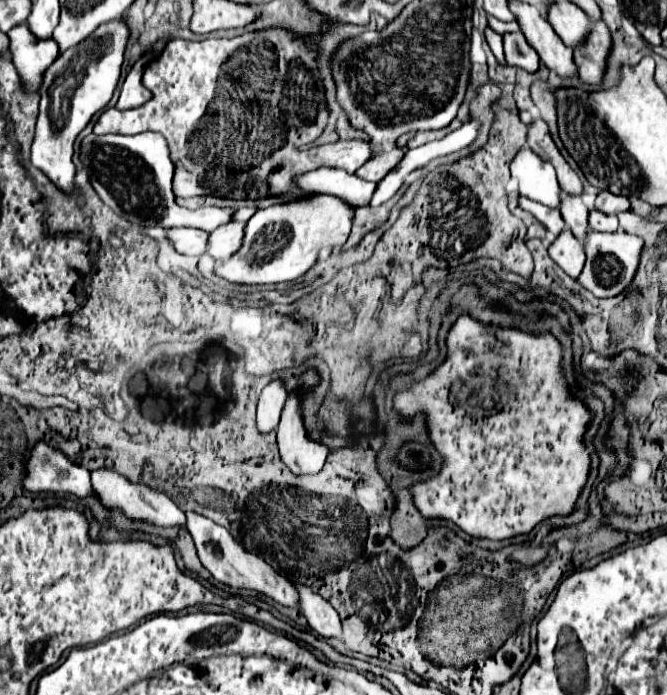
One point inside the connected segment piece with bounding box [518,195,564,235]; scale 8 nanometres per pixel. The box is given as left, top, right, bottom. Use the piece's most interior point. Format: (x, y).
(549, 217)

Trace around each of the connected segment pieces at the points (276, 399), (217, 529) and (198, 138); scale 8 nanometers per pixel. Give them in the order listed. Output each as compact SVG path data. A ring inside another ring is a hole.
M272 379L258 397L258 431L268 433L278 427L284 401L286 401L284 381Z
M186 511L186 529L196 543L200 563L212 573L212 577L216 581L226 583L230 587L252 589L252 591L264 593L264 595L272 597L274 601L278 601L280 605L298 609L298 595L294 593L294 585L284 575L278 575L262 557L248 553L224 527L216 525L212 519L208 519L204 515L198 515L194 511Z
M284 29L244 33L236 39L234 37L204 39L204 41L172 39L164 47L164 51L148 63L144 73L144 85L152 91L154 97L136 109L128 111L106 109L94 125L94 133L136 135L142 131L158 131L166 139L170 149L170 159L174 163L172 191L176 197L216 195L232 199L260 199L286 193L288 189L298 189L292 177L298 173L318 169L322 165L340 167L346 169L348 173L354 173L372 155L372 149L364 139L338 141L316 147L316 151L298 151L302 145L308 145L316 137L320 137L328 119L324 91L320 79L316 77L314 59L316 59L316 45L302 43ZM276 119L286 119L286 123L276 125ZM272 133L274 133L274 149L280 153L290 151L282 159L276 159L274 153L268 153L268 135Z

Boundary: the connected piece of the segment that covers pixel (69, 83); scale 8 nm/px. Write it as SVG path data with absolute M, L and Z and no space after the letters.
M124 19L106 21L80 45L66 49L44 73L40 87L40 115L32 143L32 165L48 175L48 179L66 193L72 191L76 173L72 163L74 141L78 133L90 123L92 115L104 109L112 99L114 87L120 79L128 37L130 29Z

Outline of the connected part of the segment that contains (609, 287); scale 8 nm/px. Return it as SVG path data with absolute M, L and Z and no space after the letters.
M622 229L614 233L600 233L600 231L588 231L586 233L586 263L578 277L578 283L592 291L596 297L614 297L622 293L626 287L630 287L630 281L636 273L640 251L642 251L642 239L636 235L630 235Z

